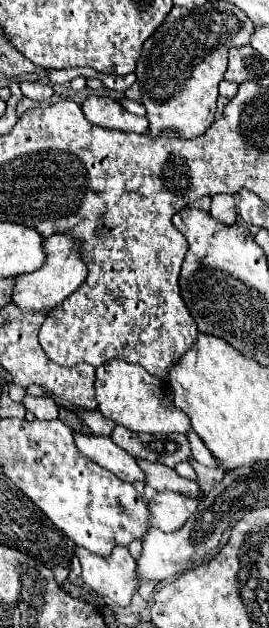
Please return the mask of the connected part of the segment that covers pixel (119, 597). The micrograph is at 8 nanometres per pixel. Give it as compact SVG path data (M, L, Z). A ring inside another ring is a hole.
M75 546L75 556L81 562L83 582L117 606L127 606L139 588L135 576L135 558L125 546L115 546L113 554L97 556Z

